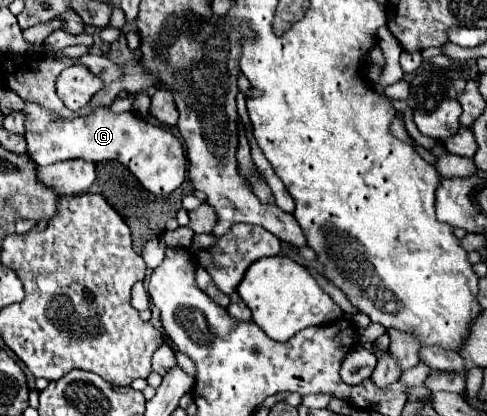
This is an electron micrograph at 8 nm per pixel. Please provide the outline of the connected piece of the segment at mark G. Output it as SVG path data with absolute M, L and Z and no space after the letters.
M25 101L25 139L27 153L37 165L51 165L69 159L91 163L119 161L147 191L155 195L169 195L185 179L187 159L179 139L169 129L151 125L131 111L115 113L111 107L97 107L89 117L59 119L55 113L49 113L49 109L41 109L37 101Z

